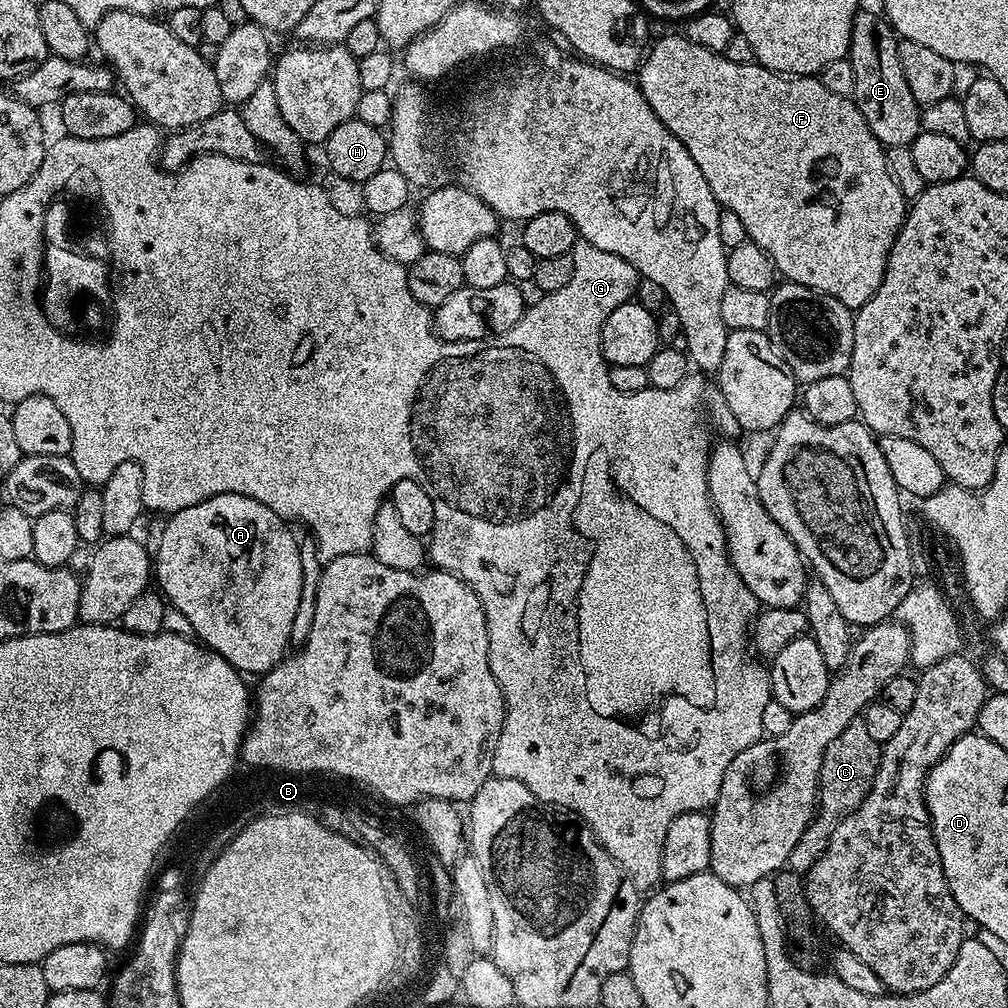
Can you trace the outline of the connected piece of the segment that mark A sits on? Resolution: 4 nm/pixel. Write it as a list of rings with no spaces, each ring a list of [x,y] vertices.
[[[233,492],[210,496],[194,506],[186,506],[171,513],[167,520],[156,552],[154,548],[154,580],[160,583],[158,588],[165,601],[182,610],[199,643],[226,658],[237,672],[269,672],[289,651],[294,614],[302,595],[298,536],[288,529],[291,527],[284,517],[274,514],[274,510],[254,498]]]

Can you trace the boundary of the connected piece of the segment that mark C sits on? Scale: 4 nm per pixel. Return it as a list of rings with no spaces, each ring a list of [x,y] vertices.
[[[857,718],[830,742],[824,752],[822,766],[820,767],[820,782],[818,785],[818,815],[808,825],[808,829],[798,838],[794,850],[790,854],[787,867],[797,874],[807,873],[817,856],[820,855],[830,833],[832,825],[842,817],[853,812],[866,798],[880,761],[881,745],[870,738],[866,731],[863,719]]]

